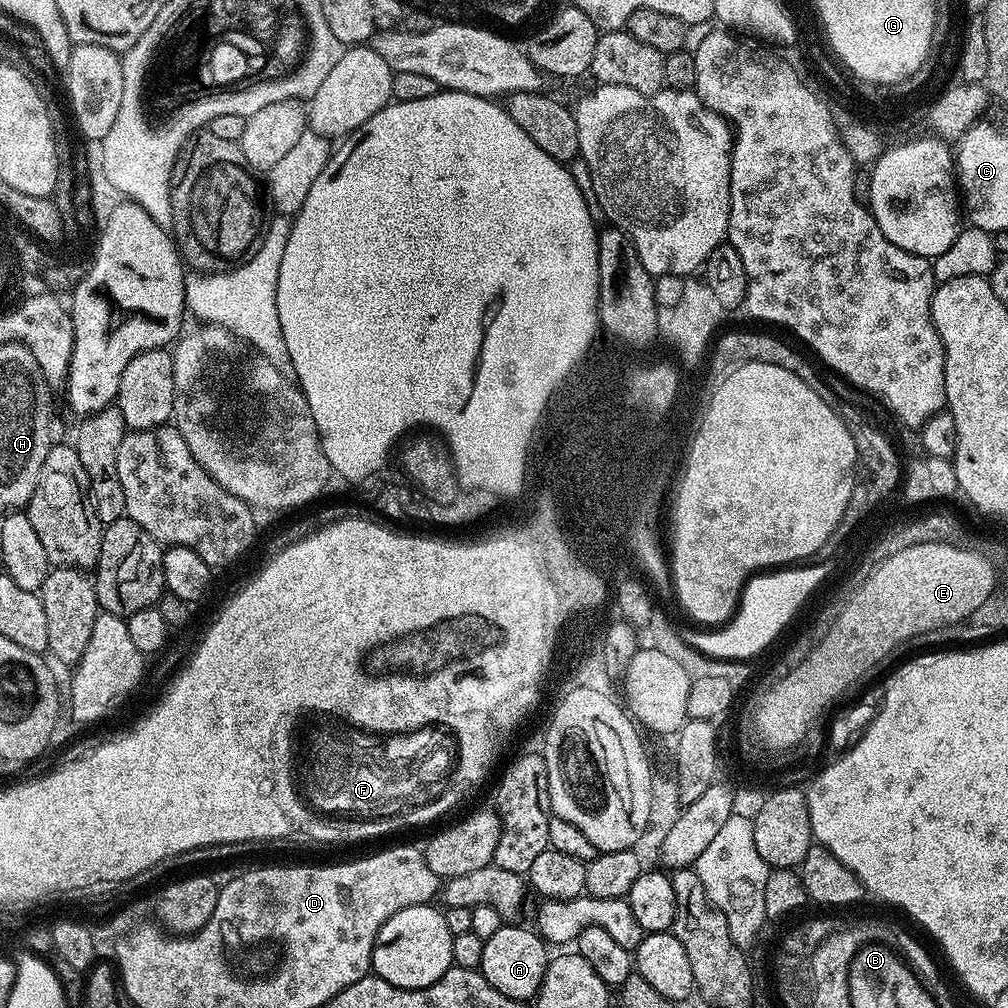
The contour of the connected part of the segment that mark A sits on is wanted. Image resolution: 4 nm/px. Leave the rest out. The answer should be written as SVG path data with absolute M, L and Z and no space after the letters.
M508 922L498 929L490 938L484 940L482 946L482 962L479 972L498 990L498 994L506 994L506 998L531 1001L542 986L542 978L548 969L550 959L546 941L539 932L531 927L519 928L519 923Z

